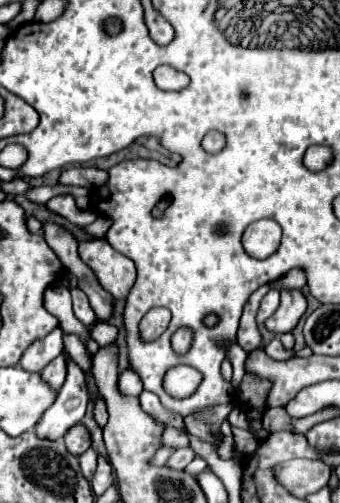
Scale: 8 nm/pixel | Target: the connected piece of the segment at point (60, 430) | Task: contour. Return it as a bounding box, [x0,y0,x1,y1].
[36,363,88,439]

